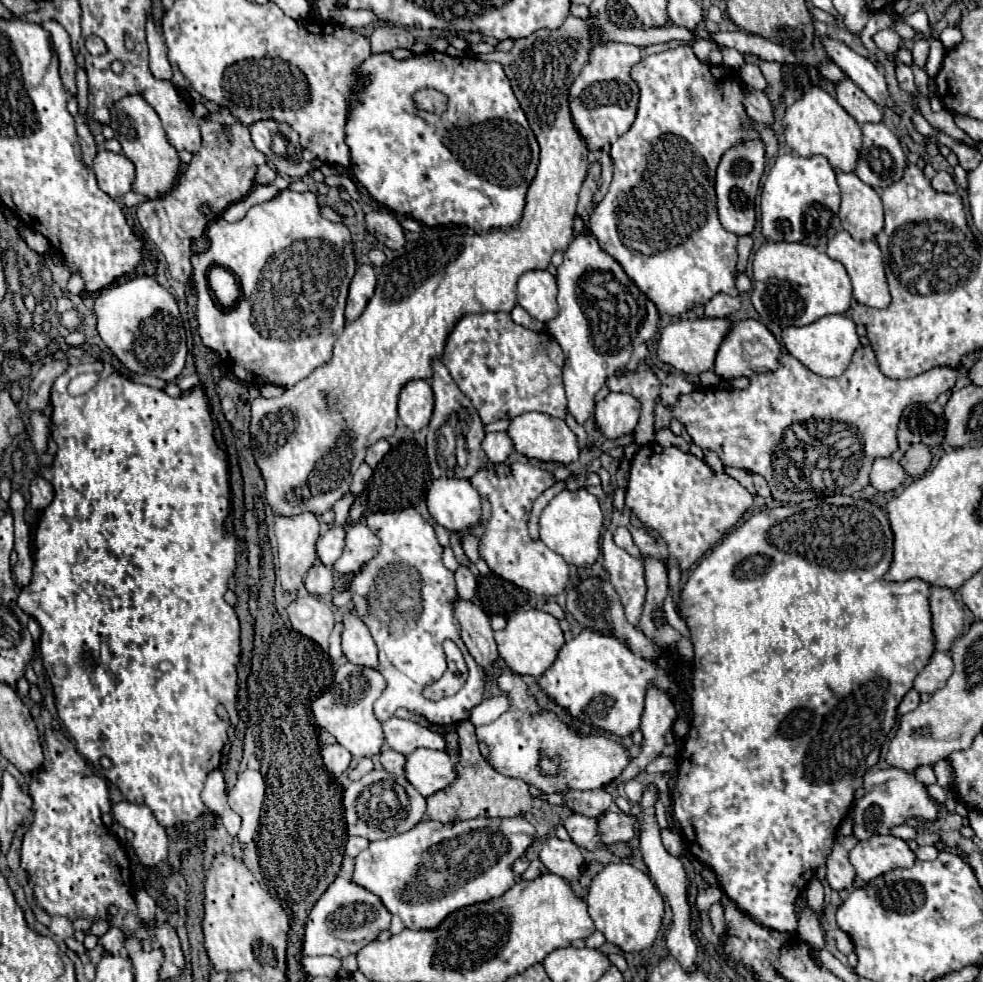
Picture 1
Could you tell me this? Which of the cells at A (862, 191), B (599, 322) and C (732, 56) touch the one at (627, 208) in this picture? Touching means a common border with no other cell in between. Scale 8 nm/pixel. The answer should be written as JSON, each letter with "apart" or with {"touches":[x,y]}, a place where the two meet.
{"A":"apart","B":{"touches":[625,271]},"C":{"touches":[730,67]}}

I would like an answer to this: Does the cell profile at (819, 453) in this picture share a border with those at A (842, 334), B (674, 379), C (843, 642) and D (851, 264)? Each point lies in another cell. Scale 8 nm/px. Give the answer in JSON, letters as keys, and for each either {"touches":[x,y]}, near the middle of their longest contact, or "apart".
{"A":{"touches":[821,374]},"B":{"touches":[677,398]},"C":{"touches":[818,497]},"D":"apart"}

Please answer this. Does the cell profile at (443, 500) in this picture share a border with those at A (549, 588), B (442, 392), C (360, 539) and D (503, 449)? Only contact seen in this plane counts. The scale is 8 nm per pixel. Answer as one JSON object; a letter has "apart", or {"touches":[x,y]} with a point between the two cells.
{"A":{"touches":[474,488]},"B":{"touches":[451,477]},"C":"apart","D":"apart"}

